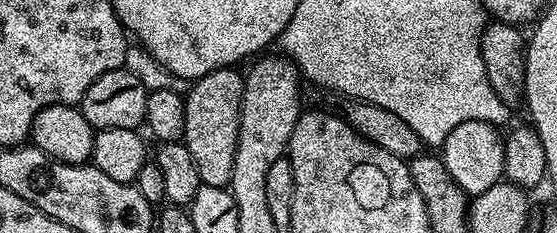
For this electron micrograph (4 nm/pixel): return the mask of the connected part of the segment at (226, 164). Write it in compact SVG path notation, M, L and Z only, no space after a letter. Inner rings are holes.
M233 67L211 71L192 82L184 94L185 135L183 143L187 147L187 151L191 151L191 159L195 159L195 168L199 170L199 179L202 185L210 185L220 189L226 188L231 179L231 171L235 167L235 151L241 126L241 104L245 90L245 77L242 74L237 74L237 71Z

